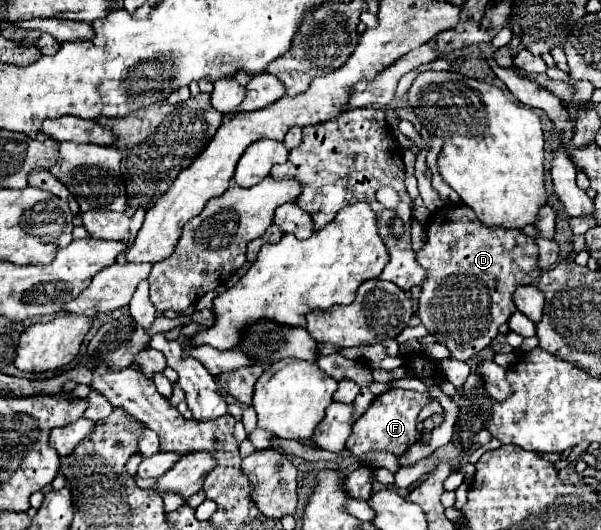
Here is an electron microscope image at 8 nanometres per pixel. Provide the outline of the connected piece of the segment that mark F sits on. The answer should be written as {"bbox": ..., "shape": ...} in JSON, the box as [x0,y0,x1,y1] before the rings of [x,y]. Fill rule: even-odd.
{"bbox":[347,389,429,457],"shape":[[[389,389],[387,393],[377,395],[371,407],[355,421],[353,433],[347,439],[347,449],[355,457],[361,457],[369,451],[389,451],[397,457],[403,455],[419,439],[417,415],[427,401],[429,401],[429,395],[409,391],[409,389]]]}

